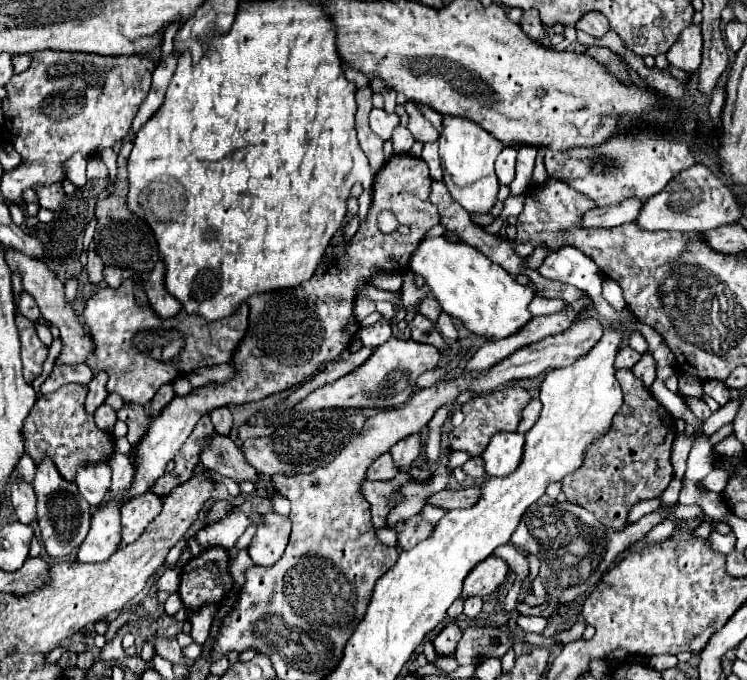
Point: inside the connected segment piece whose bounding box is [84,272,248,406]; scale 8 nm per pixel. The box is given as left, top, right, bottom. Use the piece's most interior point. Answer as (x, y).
(129, 337)

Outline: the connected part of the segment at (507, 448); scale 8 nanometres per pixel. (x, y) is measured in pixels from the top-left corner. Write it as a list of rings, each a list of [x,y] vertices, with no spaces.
[[[502,432],[496,434],[490,446],[482,452],[486,474],[488,476],[508,476],[520,462],[524,452],[524,434],[520,432]]]

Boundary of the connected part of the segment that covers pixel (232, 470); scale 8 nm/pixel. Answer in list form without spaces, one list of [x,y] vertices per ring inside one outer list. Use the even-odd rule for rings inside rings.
[[[214,436],[210,446],[202,452],[202,466],[236,482],[258,484],[258,472],[246,462],[242,450],[226,436]]]

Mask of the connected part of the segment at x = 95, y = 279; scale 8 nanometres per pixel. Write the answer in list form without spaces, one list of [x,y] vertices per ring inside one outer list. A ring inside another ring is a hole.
[[[88,252],[86,272],[88,272],[88,278],[90,278],[92,284],[100,284],[102,282],[102,270],[104,270],[104,264],[102,264],[100,256],[96,252]]]

